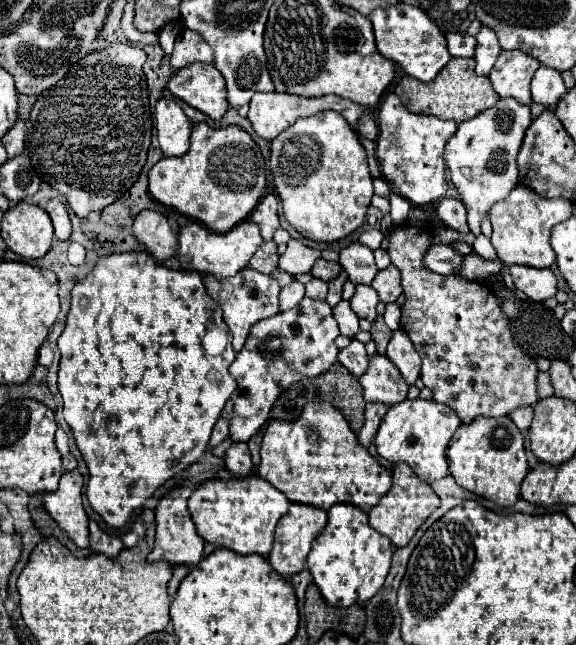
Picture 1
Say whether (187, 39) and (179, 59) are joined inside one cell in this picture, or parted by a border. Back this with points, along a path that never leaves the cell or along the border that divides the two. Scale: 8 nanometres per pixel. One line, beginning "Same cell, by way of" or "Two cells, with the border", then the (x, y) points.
Same cell, by way of (188, 52)

